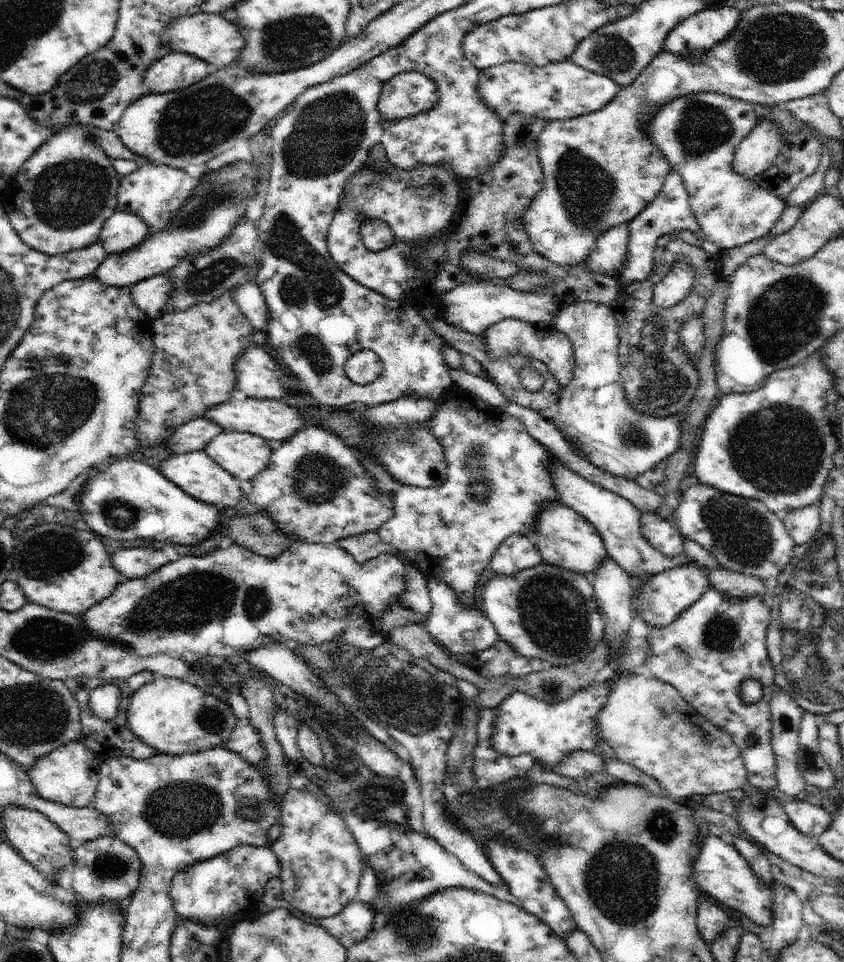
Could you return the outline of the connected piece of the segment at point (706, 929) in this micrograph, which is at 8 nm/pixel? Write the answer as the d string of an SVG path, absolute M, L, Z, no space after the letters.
M702 897L697 908L696 924L706 944L711 945L726 930L729 923L734 922L724 909L712 904L708 898Z

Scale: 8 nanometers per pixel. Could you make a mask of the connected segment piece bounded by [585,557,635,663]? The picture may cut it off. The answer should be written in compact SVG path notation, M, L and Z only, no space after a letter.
M612 557L608 560L604 560L604 564L600 564L600 568L594 572L594 574L588 574L585 576L591 581L592 588L594 588L594 596L596 596L596 602L598 602L598 608L602 618L605 622L605 636L606 644L608 648L612 650L610 656L608 656L608 663L611 663L612 660L616 660L620 654L624 654L626 650L626 642L630 642L629 629L632 619L635 617L635 614L632 610L633 601L633 592L634 585L633 581L624 572L623 568L620 568Z

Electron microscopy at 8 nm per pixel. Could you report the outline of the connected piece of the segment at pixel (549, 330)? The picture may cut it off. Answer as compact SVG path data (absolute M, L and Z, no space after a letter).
M507 318L493 324L482 334L482 338L486 340L486 355L494 360L520 354L524 358L531 358L546 364L548 372L552 372L552 376L558 380L560 388L564 388L572 382L574 368L576 368L572 342L568 336L555 330L552 323L532 324L515 318Z

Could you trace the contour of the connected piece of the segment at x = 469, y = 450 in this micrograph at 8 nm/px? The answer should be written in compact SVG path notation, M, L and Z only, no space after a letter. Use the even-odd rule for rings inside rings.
M452 384L438 399L436 414L428 420L427 425L432 434L440 441L447 458L447 480L440 488L416 488L403 485L394 498L394 516L377 530L382 542L396 548L396 552L404 554L416 570L425 575L446 582L458 596L464 606L475 607L475 593L479 579L490 561L496 548L508 536L521 534L528 536L536 526L536 516L548 508L548 504L560 502L560 492L556 492L556 484L552 484L552 468L548 468L550 460L554 466L554 457L549 449L536 441L527 431L522 421L509 415L500 407L490 405L476 394L463 391ZM482 468L485 481L490 488L486 501L480 496L472 496L470 486L477 481Z

